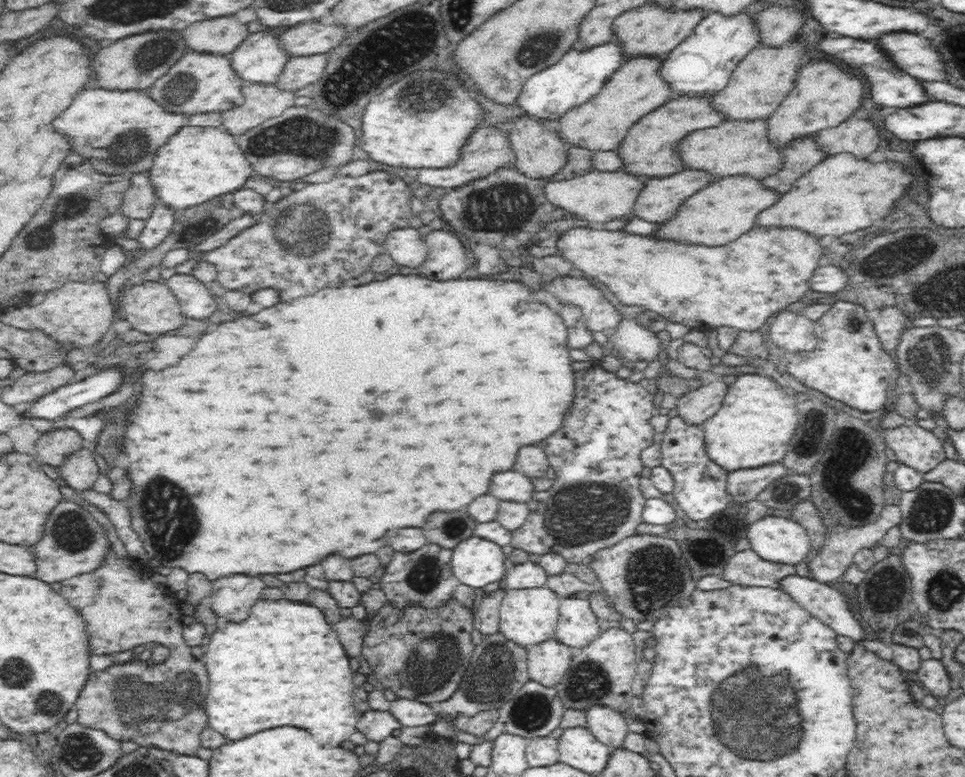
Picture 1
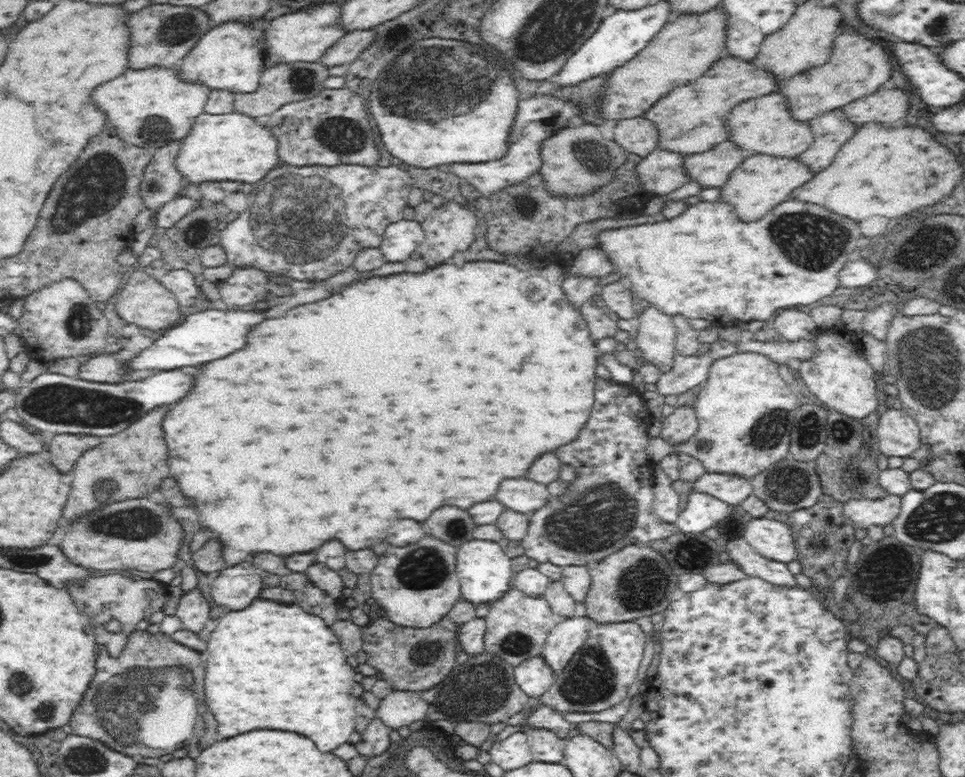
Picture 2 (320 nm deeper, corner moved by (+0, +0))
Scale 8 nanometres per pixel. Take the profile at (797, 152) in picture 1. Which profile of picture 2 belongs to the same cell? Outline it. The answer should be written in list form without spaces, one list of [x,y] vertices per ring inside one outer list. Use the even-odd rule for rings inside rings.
[[[840,109],[816,116],[807,123],[812,129],[814,140],[800,156],[797,156],[797,160],[815,175],[834,160],[840,147],[853,138],[857,127]]]

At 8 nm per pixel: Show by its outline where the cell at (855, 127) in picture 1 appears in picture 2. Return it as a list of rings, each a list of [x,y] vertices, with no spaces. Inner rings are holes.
[[[882,89],[844,106],[844,116],[857,128],[875,122],[884,128],[894,128],[906,116],[908,96],[900,90]]]

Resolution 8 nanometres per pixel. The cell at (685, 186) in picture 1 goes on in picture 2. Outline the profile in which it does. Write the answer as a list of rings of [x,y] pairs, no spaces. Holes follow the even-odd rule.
[[[725,141],[702,154],[685,155],[681,167],[689,182],[706,190],[724,186],[729,174],[745,158],[746,155],[736,145]]]

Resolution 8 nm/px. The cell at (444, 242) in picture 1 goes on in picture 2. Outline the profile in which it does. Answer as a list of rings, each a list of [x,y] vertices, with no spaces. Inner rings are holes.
[[[448,202],[434,209],[421,227],[425,234],[418,248],[421,256],[428,264],[444,264],[448,258],[466,252],[474,242],[476,216],[464,204]]]

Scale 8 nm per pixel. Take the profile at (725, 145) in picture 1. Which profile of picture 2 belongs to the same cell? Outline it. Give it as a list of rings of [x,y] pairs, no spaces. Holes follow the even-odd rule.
[[[778,92],[742,102],[728,111],[722,121],[728,141],[749,156],[764,154],[774,158],[797,158],[814,140],[814,134],[807,122],[792,120],[788,103]]]

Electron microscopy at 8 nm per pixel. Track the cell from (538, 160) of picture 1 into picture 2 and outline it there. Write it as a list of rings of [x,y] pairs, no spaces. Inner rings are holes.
[[[590,123],[560,129],[541,143],[541,167],[538,170],[550,194],[576,196],[583,200],[596,188],[612,180],[614,172],[624,164],[626,152],[613,141],[604,140],[597,125]]]

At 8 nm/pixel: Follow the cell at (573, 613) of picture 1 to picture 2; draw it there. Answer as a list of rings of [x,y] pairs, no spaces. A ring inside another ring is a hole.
[[[587,616],[559,619],[551,630],[540,656],[552,667],[554,674],[558,674],[586,644],[590,622]]]

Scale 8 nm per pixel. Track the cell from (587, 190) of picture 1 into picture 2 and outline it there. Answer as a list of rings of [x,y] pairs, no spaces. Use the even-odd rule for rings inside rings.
[[[656,148],[634,166],[638,182],[650,195],[662,196],[689,182],[681,167],[684,155]]]

